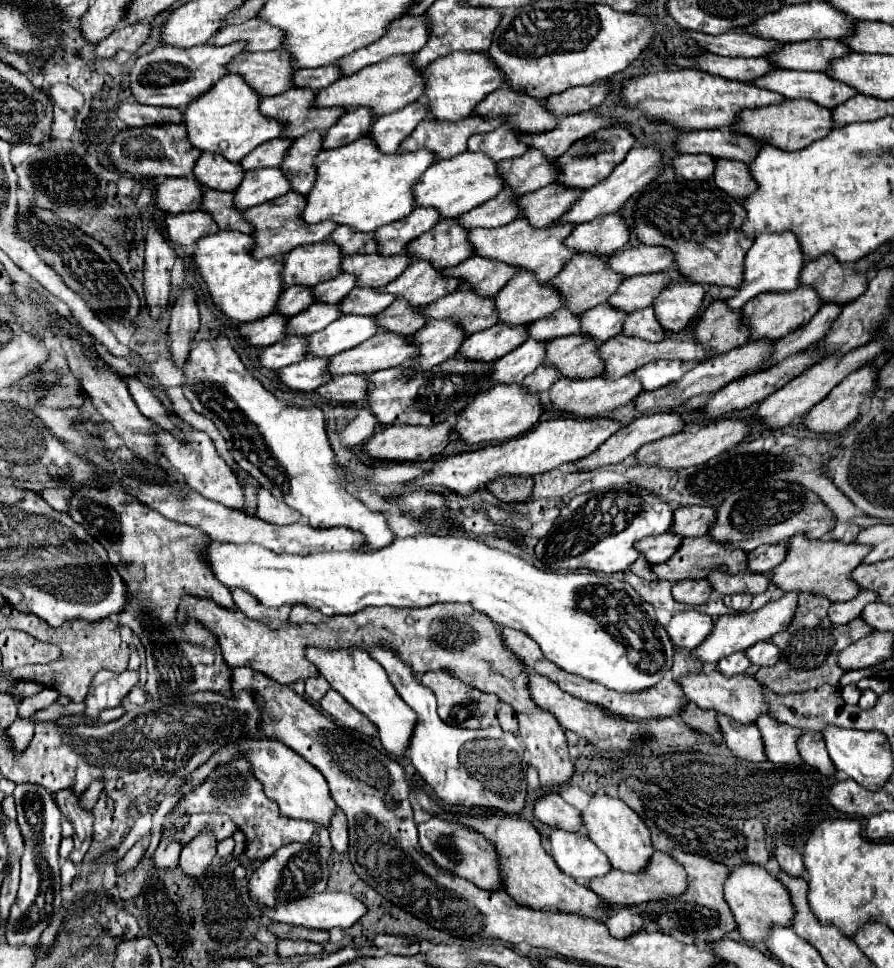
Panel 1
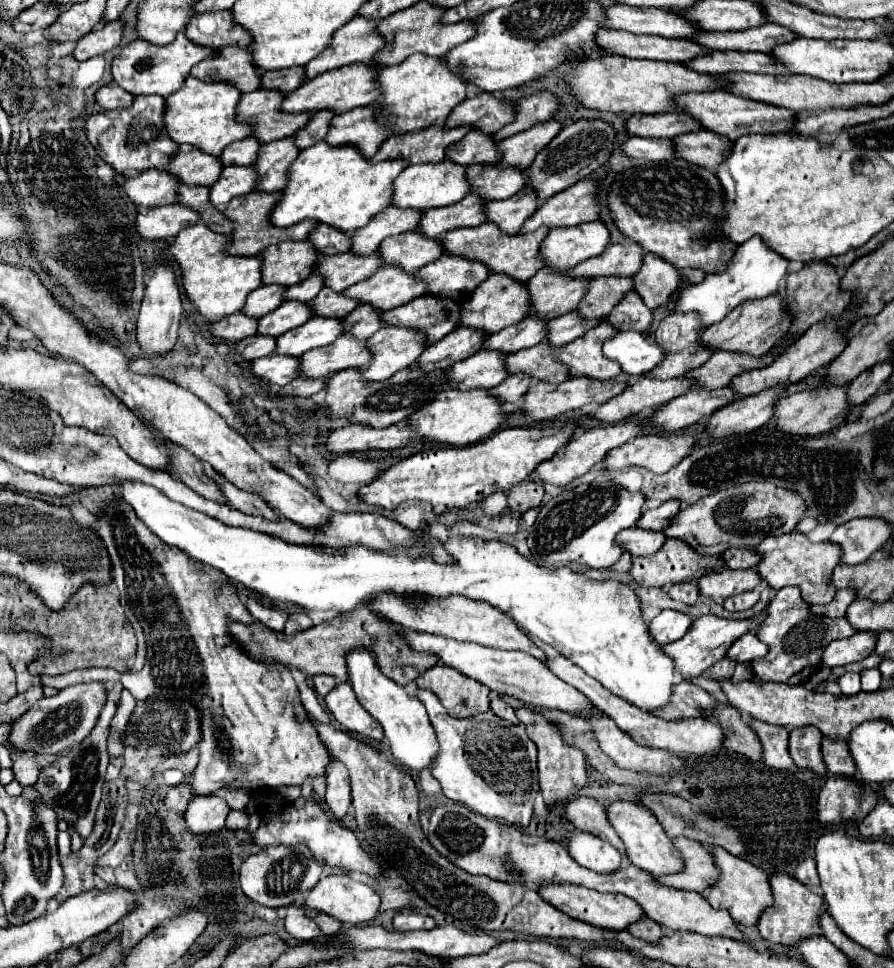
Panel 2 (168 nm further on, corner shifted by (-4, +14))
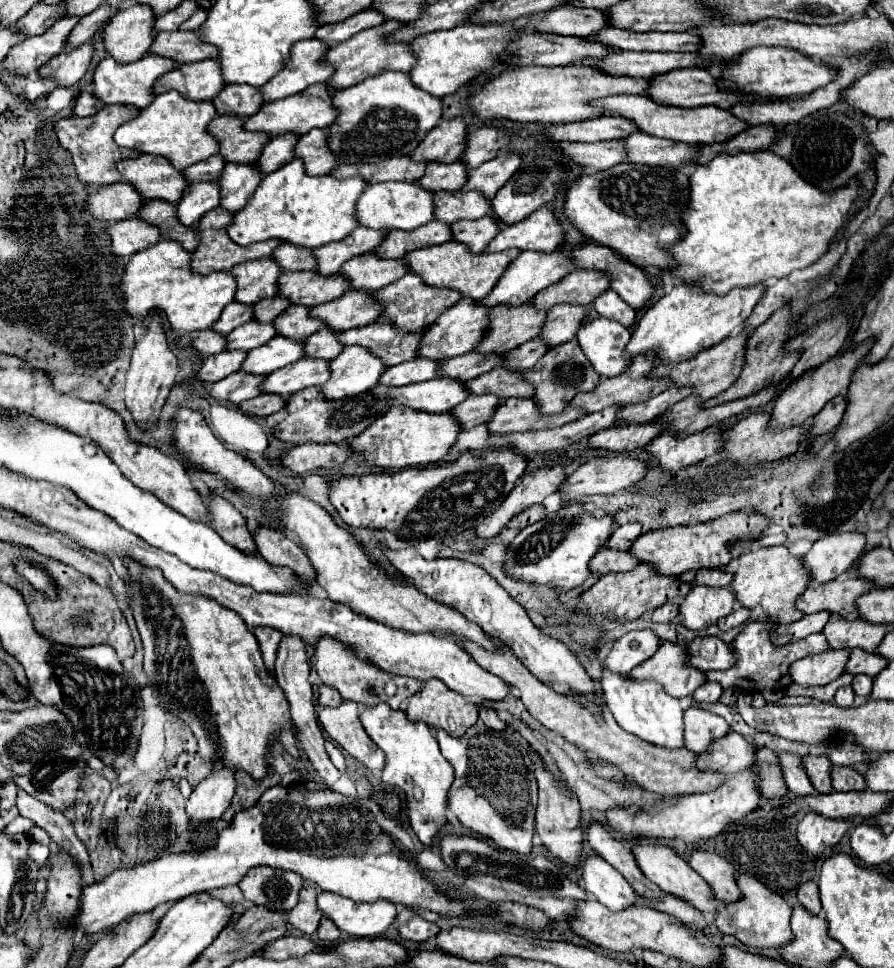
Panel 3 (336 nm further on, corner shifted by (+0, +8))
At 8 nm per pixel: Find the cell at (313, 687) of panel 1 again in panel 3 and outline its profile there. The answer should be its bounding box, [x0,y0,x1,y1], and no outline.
[317,686,341,708]

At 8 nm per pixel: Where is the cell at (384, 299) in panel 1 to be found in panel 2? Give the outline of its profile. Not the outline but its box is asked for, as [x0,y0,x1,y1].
[309,288,357,318]

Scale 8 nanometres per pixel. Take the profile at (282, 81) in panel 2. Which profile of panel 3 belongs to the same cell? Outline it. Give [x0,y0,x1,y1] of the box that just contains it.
[213,84,265,116]

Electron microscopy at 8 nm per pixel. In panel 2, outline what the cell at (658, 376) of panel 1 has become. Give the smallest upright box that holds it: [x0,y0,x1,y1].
[603,330,663,376]

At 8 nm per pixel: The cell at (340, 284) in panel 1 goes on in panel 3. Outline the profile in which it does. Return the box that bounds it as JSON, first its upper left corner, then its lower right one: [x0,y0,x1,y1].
[255,296,291,322]

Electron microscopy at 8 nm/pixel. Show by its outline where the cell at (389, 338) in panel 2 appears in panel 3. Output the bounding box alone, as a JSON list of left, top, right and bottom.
[323,346,387,400]

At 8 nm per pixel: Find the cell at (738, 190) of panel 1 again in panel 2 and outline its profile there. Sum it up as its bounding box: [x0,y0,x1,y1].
[673,130,731,170]

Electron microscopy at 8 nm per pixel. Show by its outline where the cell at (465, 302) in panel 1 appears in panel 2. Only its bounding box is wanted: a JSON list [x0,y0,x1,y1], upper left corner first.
[383,296,459,346]

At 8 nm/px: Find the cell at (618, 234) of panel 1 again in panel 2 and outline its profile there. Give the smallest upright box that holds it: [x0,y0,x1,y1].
[541,222,609,272]

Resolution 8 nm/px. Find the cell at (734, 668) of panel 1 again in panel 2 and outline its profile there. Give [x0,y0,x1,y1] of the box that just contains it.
[709,658,735,682]

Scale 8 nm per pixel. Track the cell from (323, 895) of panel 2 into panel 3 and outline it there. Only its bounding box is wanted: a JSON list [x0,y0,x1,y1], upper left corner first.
[317,892,397,938]

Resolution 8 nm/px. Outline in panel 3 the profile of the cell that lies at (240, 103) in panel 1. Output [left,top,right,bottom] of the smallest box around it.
[115,90,219,170]

